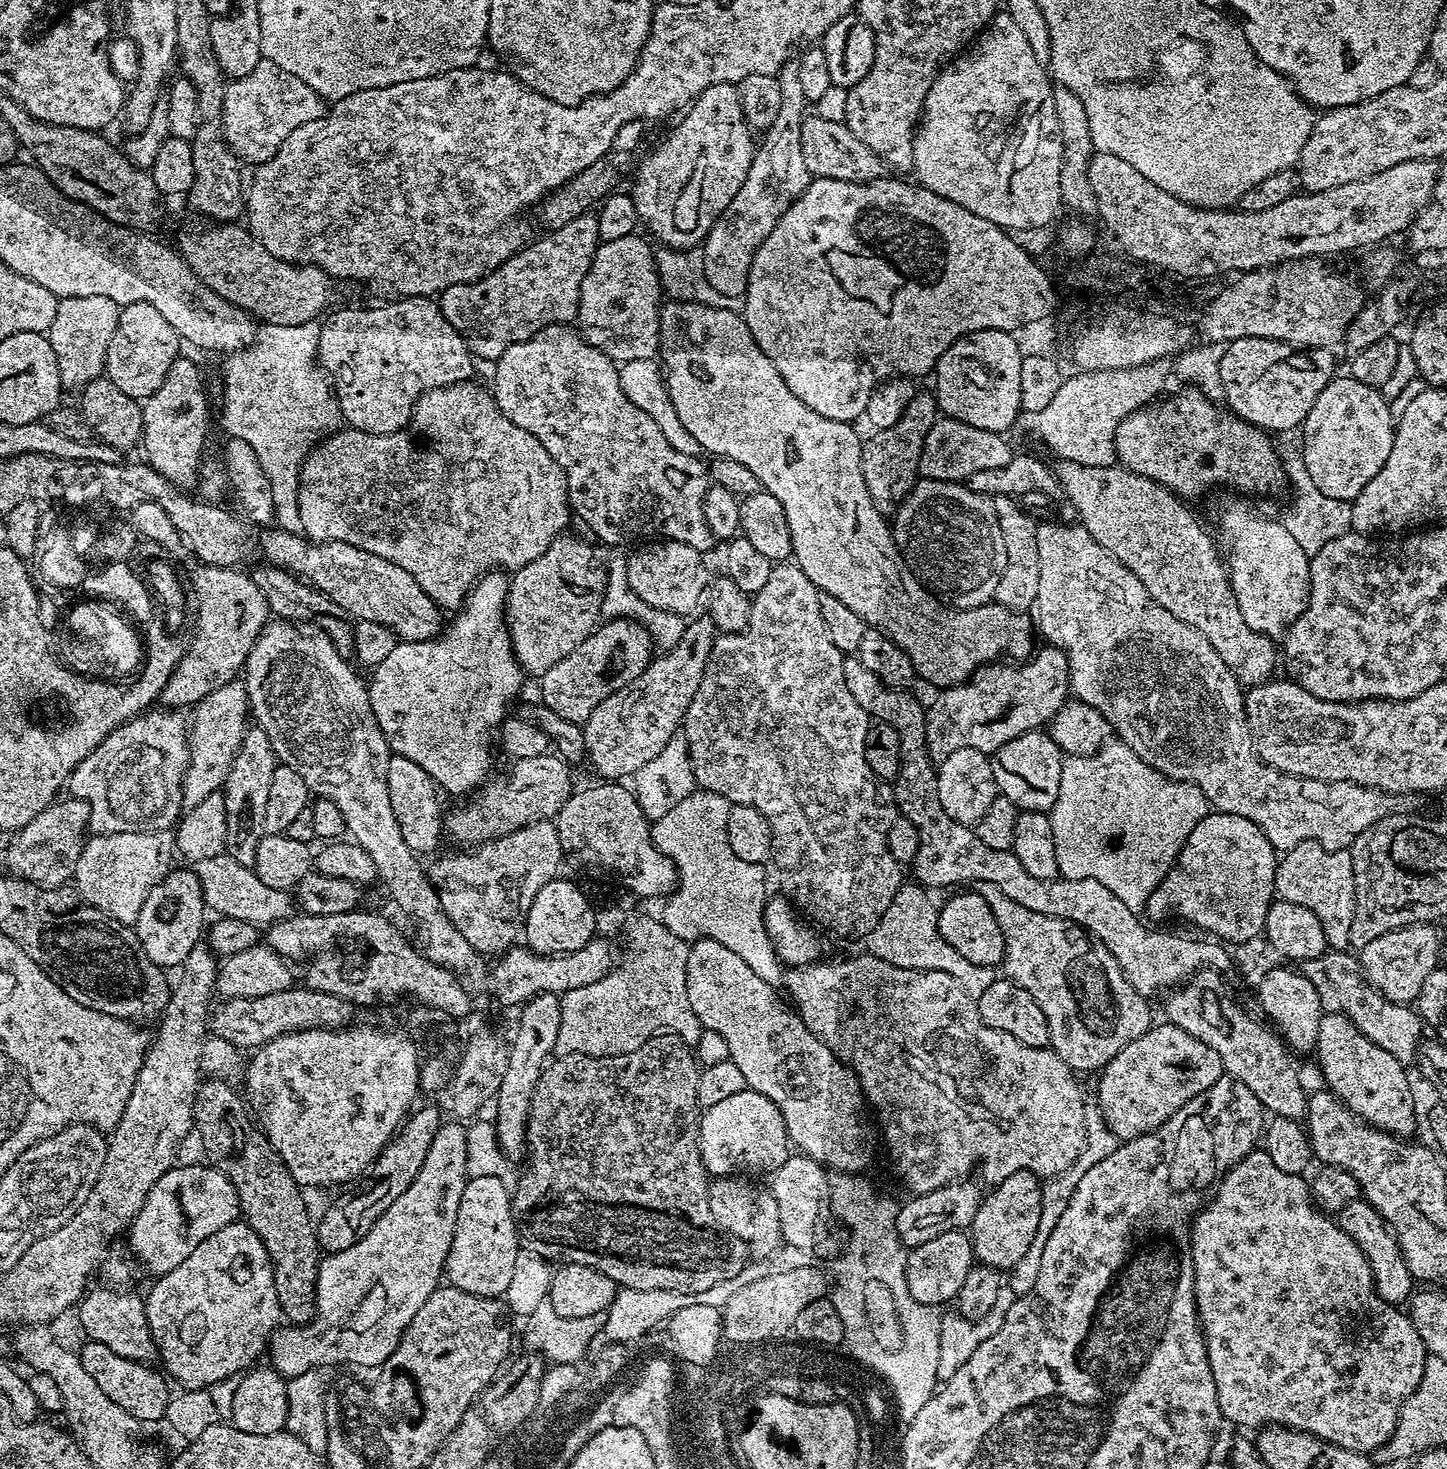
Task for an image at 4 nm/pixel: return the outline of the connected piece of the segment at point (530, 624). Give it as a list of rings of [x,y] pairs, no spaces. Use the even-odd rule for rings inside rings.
[[[572,534],[559,536],[546,550],[546,554],[538,554],[534,562],[515,569],[508,581],[508,598],[506,601],[506,623],[508,636],[512,639],[512,653],[521,669],[533,678],[544,675],[554,662],[562,662],[566,654],[574,654],[582,642],[594,631],[602,620],[604,607],[604,586],[606,572],[596,565],[596,552],[584,540],[575,540]]]

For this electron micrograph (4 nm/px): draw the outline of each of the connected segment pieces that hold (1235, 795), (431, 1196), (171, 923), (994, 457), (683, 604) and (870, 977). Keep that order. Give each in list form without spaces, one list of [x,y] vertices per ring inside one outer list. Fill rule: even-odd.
[[[1040,522],[1036,525],[1038,562],[1042,562],[1038,577],[1038,598],[1034,605],[1036,624],[1040,627],[1041,634],[1045,636],[1044,640],[1049,645],[1060,648],[1068,659],[1068,682],[1071,695],[1101,712],[1108,719],[1111,731],[1115,735],[1116,732],[1120,735],[1117,736],[1119,743],[1130,746],[1130,750],[1134,750],[1134,754],[1138,754],[1142,758],[1142,762],[1146,762],[1163,776],[1168,776],[1171,780],[1184,780],[1188,784],[1198,786],[1198,790],[1202,790],[1202,794],[1206,794],[1209,805],[1215,811],[1238,814],[1238,818],[1250,818],[1250,822],[1254,822],[1254,826],[1258,826],[1266,834],[1270,846],[1280,854],[1289,852],[1294,846],[1311,840],[1326,846],[1326,850],[1351,849],[1354,838],[1358,838],[1358,834],[1362,834],[1362,830],[1374,826],[1374,822],[1378,822],[1397,811],[1397,797],[1391,792],[1380,792],[1377,788],[1358,786],[1351,784],[1349,780],[1326,782],[1325,780],[1291,776],[1265,764],[1253,745],[1252,731],[1248,729],[1248,719],[1244,713],[1245,689],[1228,668],[1226,662],[1222,662],[1222,658],[1218,658],[1218,650],[1214,650],[1214,646],[1210,646],[1210,642],[1206,642],[1206,638],[1202,638],[1202,634],[1198,634],[1198,630],[1194,630],[1194,626],[1186,626],[1186,622],[1182,622],[1182,618],[1174,618],[1174,614],[1170,614],[1170,610],[1166,610],[1166,606],[1158,606],[1158,602],[1154,602],[1154,598],[1150,598],[1146,586],[1142,586],[1142,582],[1138,582],[1138,578],[1131,570],[1122,566],[1122,562],[1114,559],[1105,548],[1098,546],[1098,542],[1094,542],[1094,538],[1090,538],[1090,534],[1086,529],[1081,528],[1079,523],[1071,523],[1043,524]]]
[[[447,1121],[434,1136],[422,1169],[405,1194],[354,1246],[321,1259],[316,1279],[316,1317],[302,1326],[305,1332],[324,1328],[324,1340],[316,1340],[320,1356],[312,1352],[312,1360],[308,1360],[308,1356],[296,1352],[296,1344],[308,1344],[308,1340],[270,1340],[266,1352],[272,1355],[271,1367],[291,1378],[292,1368],[300,1368],[300,1364],[308,1372],[334,1364],[352,1366],[356,1352],[360,1352],[360,1368],[364,1368],[368,1348],[372,1348],[372,1368],[376,1368],[376,1296],[380,1296],[380,1288],[388,1288],[388,1352],[393,1355],[414,1315],[441,1285],[457,1226],[458,1206],[469,1179],[465,1125]]]
[[[195,871],[172,872],[166,876],[159,881],[154,898],[149,898],[142,906],[134,927],[136,936],[142,942],[142,950],[146,950],[146,958],[150,958],[150,962],[160,968],[171,970],[179,969],[190,950],[194,950],[201,943],[202,933],[206,928],[206,905],[204,895],[200,892],[200,878]]]
[[[938,418],[922,442],[919,475],[925,480],[966,482],[978,474],[978,470],[998,470],[998,466],[1006,466],[1014,455],[1014,449],[1004,439],[999,432],[978,430],[978,426],[966,422]]]
[[[657,539],[645,543],[632,557],[627,557],[628,585],[642,602],[651,608],[663,612],[688,614],[696,603],[705,599],[710,575],[704,565],[705,557],[694,546],[686,546],[686,542]],[[648,544],[648,545],[647,545]]]
[[[871,954],[852,956],[849,960],[832,960],[829,964],[817,962],[803,966],[792,966],[783,973],[783,987],[788,987],[787,995],[791,1003],[799,1012],[802,1022],[811,1032],[819,1038],[836,1055],[837,1060],[847,1064],[852,1073],[860,1079],[860,1091],[864,1099],[876,1111],[880,1119],[880,1128],[884,1131],[884,1140],[888,1143],[888,1160],[892,1163],[892,1172],[909,1188],[909,1193],[919,1194],[933,1192],[944,1188],[948,1184],[963,1181],[976,1167],[984,1171],[984,1176],[989,1180],[989,1185],[995,1186],[1010,1174],[1018,1170],[1028,1170],[1041,1178],[1055,1178],[1063,1176],[1073,1167],[1075,1160],[1084,1152],[1084,1143],[1088,1140],[1088,1124],[1084,1121],[1084,1096],[1080,1093],[1080,1084],[1077,1073],[1072,1071],[1051,1047],[1035,1048],[1026,1046],[1026,1042],[1018,1042],[1011,1034],[1002,1030],[994,1030],[982,1022],[976,1009],[976,1000],[954,978],[938,970],[918,970],[917,968],[903,968],[894,966],[882,958]]]

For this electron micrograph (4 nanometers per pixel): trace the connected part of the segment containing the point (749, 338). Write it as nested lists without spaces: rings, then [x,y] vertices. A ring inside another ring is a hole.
[[[693,302],[665,303],[660,309],[660,350],[658,356],[662,361],[664,385],[668,387],[670,402],[674,402],[674,410],[678,410],[678,419],[682,422],[682,426],[686,426],[686,430],[690,430],[690,434],[694,434],[694,439],[700,443],[700,447],[705,453],[713,452],[711,455],[721,460],[742,462],[742,466],[746,466],[758,478],[761,489],[774,494],[774,498],[778,498],[778,502],[782,502],[782,510],[786,510],[786,522],[790,522],[792,556],[794,563],[802,570],[802,574],[806,574],[806,578],[810,578],[810,582],[814,582],[816,589],[823,595],[833,596],[846,602],[846,606],[850,606],[850,610],[854,610],[854,614],[858,614],[858,618],[862,618],[867,627],[885,632],[899,648],[906,650],[917,677],[921,681],[924,679],[926,683],[933,684],[933,689],[936,690],[953,688],[955,684],[963,684],[977,668],[999,661],[1003,657],[1000,655],[1007,648],[1012,652],[1021,648],[1024,654],[1033,651],[1034,645],[1032,646],[1032,640],[1028,637],[1028,624],[1024,621],[1025,617],[1021,613],[1012,612],[1006,606],[995,602],[979,604],[973,608],[953,608],[937,600],[920,583],[920,579],[908,569],[907,562],[900,555],[896,539],[892,537],[891,523],[880,513],[878,506],[874,506],[874,502],[870,498],[870,490],[866,490],[866,478],[862,478],[862,450],[860,449],[862,436],[852,429],[855,427],[851,423],[838,422],[834,418],[822,418],[822,414],[814,414],[814,410],[810,410],[810,406],[806,406],[806,402],[794,398],[794,394],[788,389],[786,382],[782,382],[782,374],[778,374],[778,370],[774,370],[774,362],[770,362],[770,358],[766,358],[766,354],[762,354],[758,342],[754,342],[754,334],[750,334],[740,312],[731,312],[725,308],[711,308],[705,304]]]

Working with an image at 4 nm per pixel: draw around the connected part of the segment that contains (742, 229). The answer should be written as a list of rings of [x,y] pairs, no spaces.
[[[790,58],[780,67],[778,79],[782,90],[782,106],[778,109],[773,124],[768,127],[767,132],[763,133],[762,143],[756,149],[756,157],[752,160],[750,174],[746,178],[746,182],[742,182],[738,194],[734,194],[734,202],[730,202],[730,206],[726,206],[726,210],[718,218],[718,222],[714,222],[714,226],[708,231],[708,237],[705,238],[702,245],[702,251],[704,251],[702,279],[710,282],[710,286],[714,286],[714,290],[718,290],[718,294],[743,297],[745,290],[748,289],[748,275],[750,266],[754,262],[754,254],[762,246],[762,242],[766,242],[770,230],[774,230],[774,226],[778,226],[782,214],[786,214],[788,207],[809,186],[810,177],[806,170],[806,158],[802,158],[802,122],[806,115],[804,107],[809,107],[810,102],[802,94],[802,82],[798,82],[799,65],[799,59]]]

